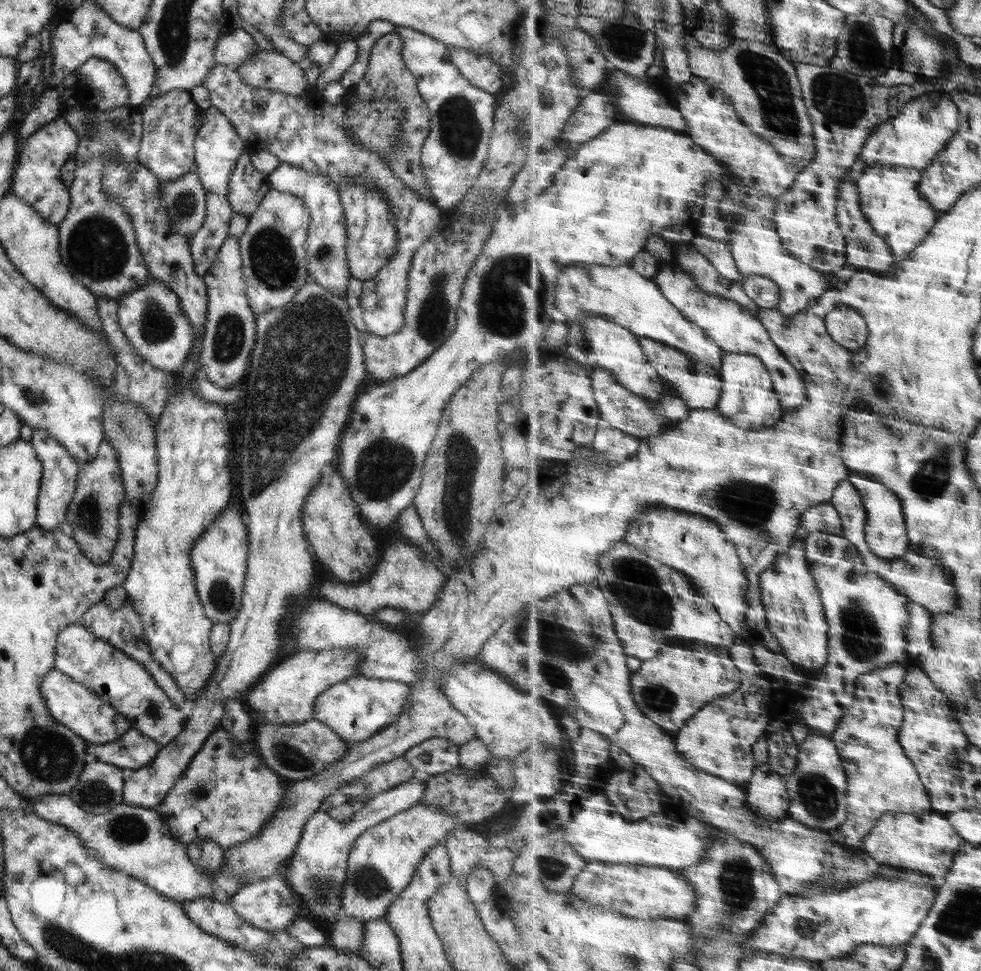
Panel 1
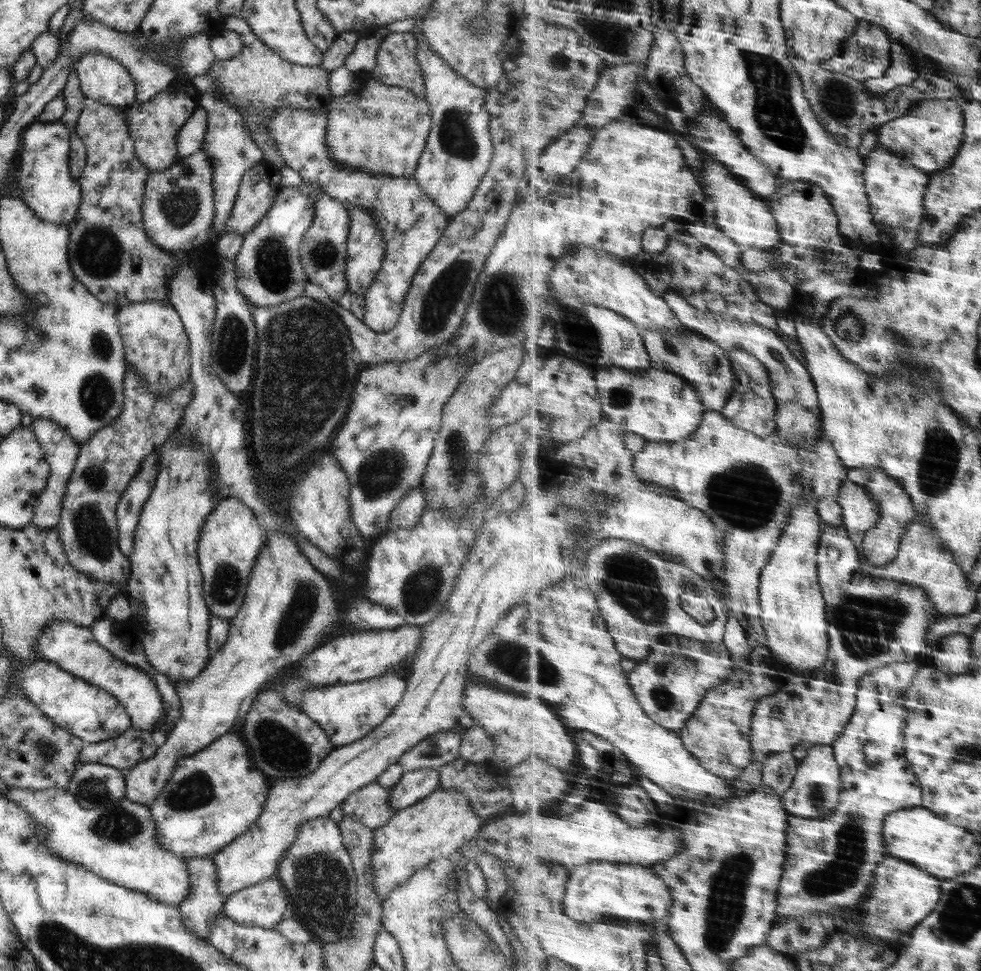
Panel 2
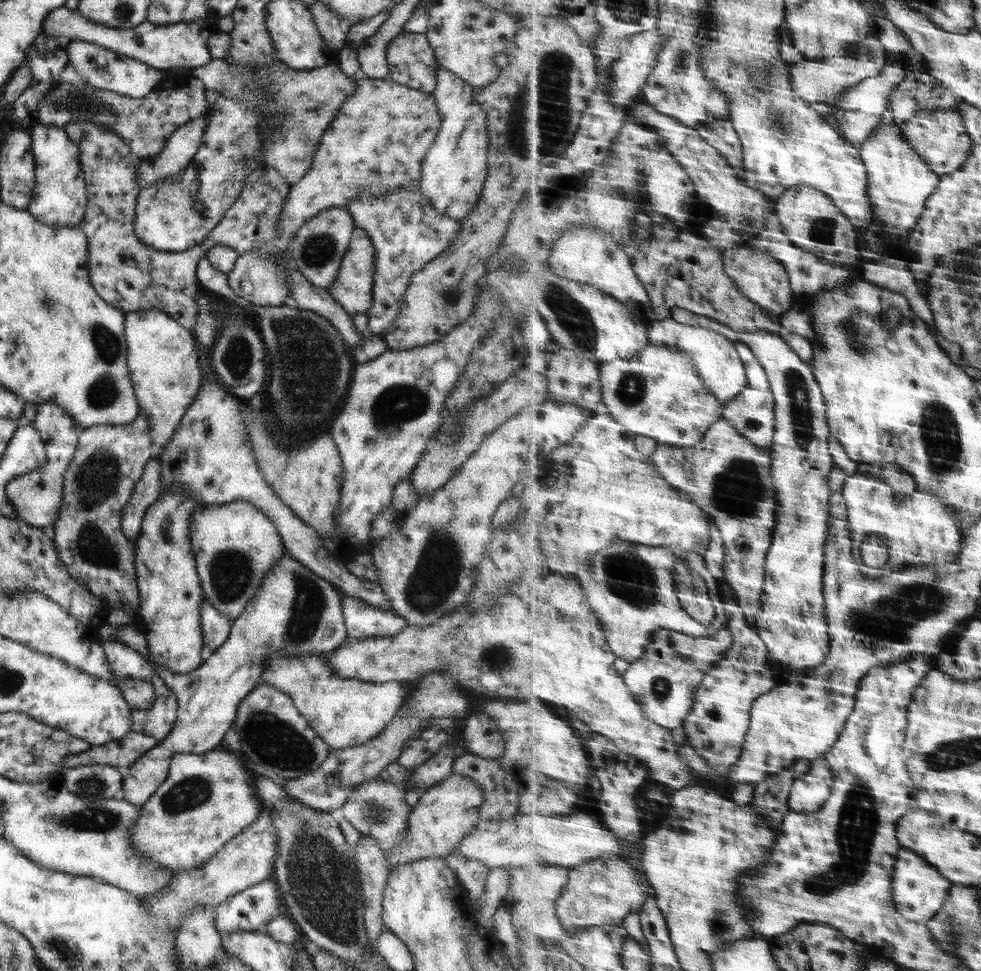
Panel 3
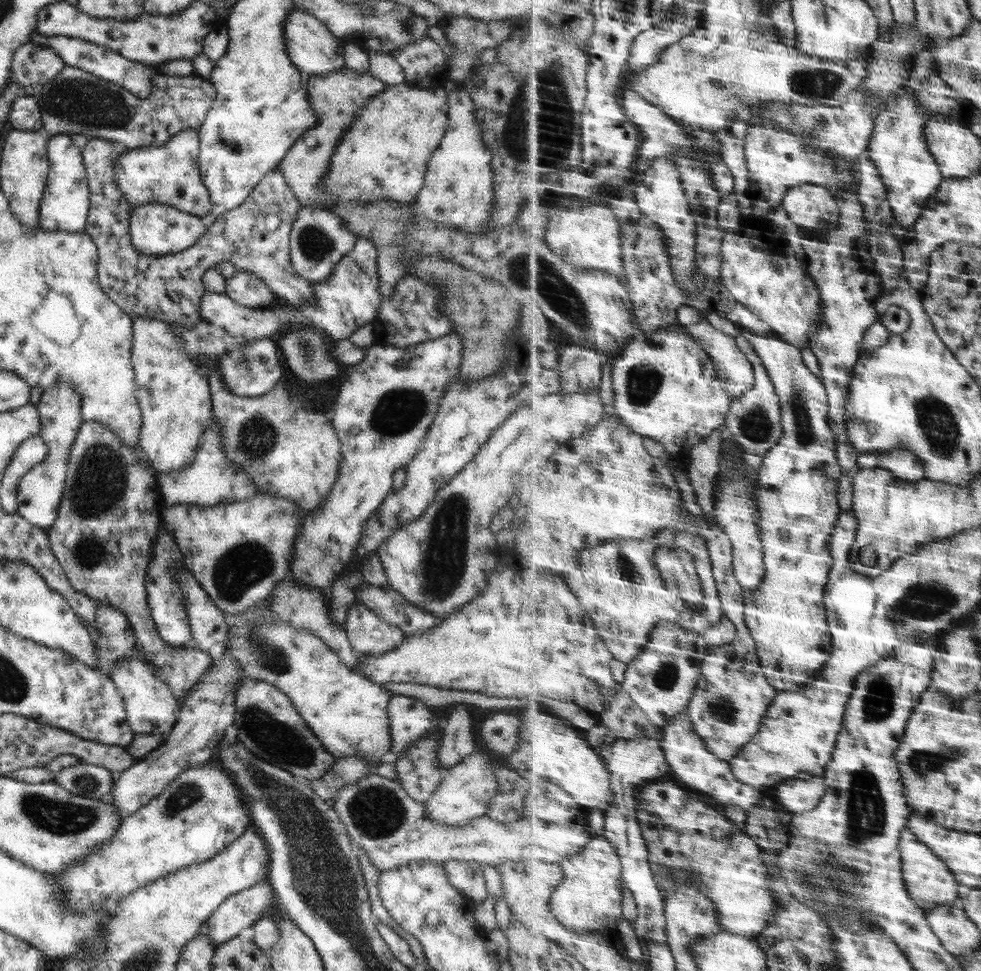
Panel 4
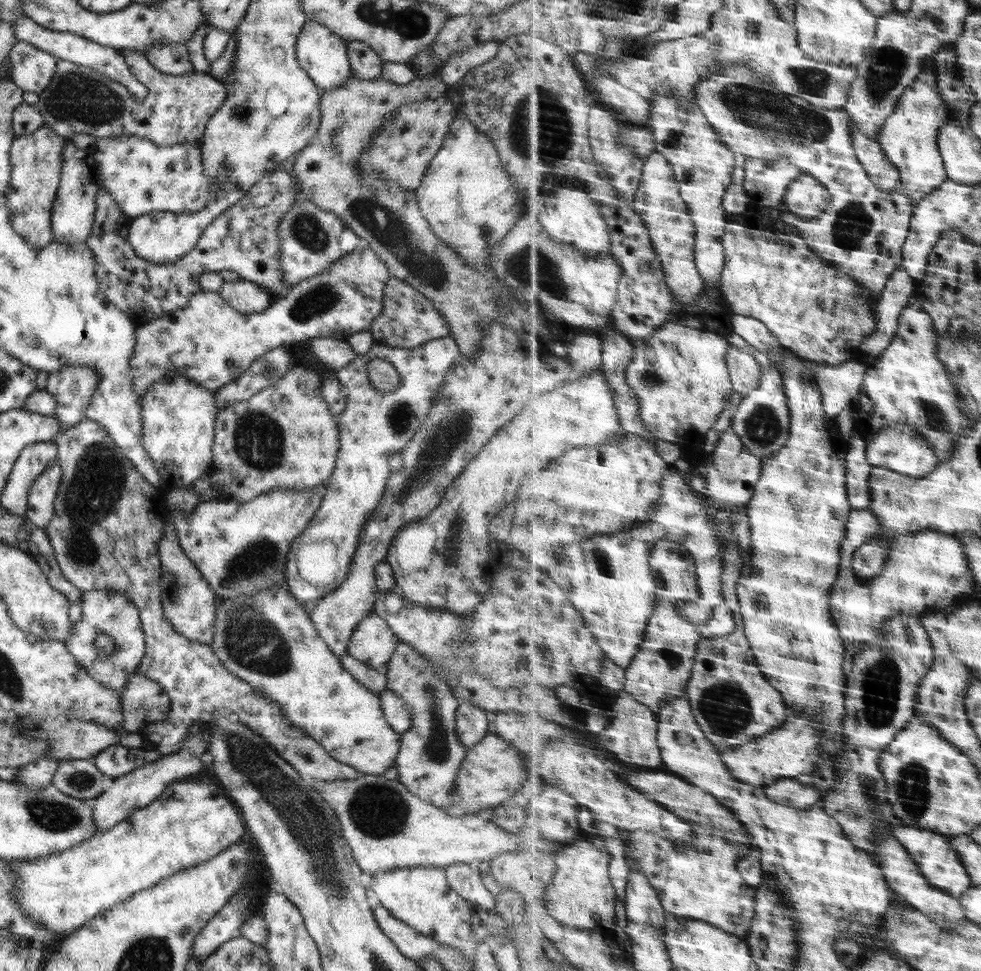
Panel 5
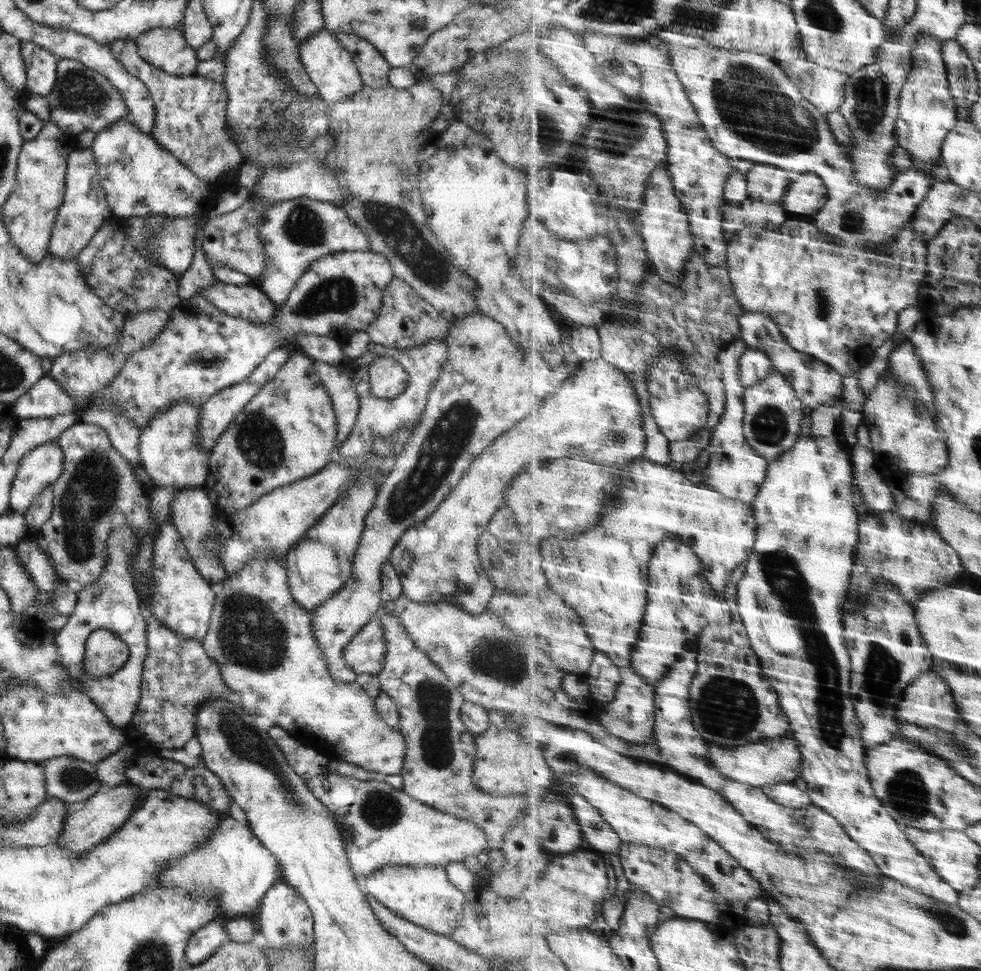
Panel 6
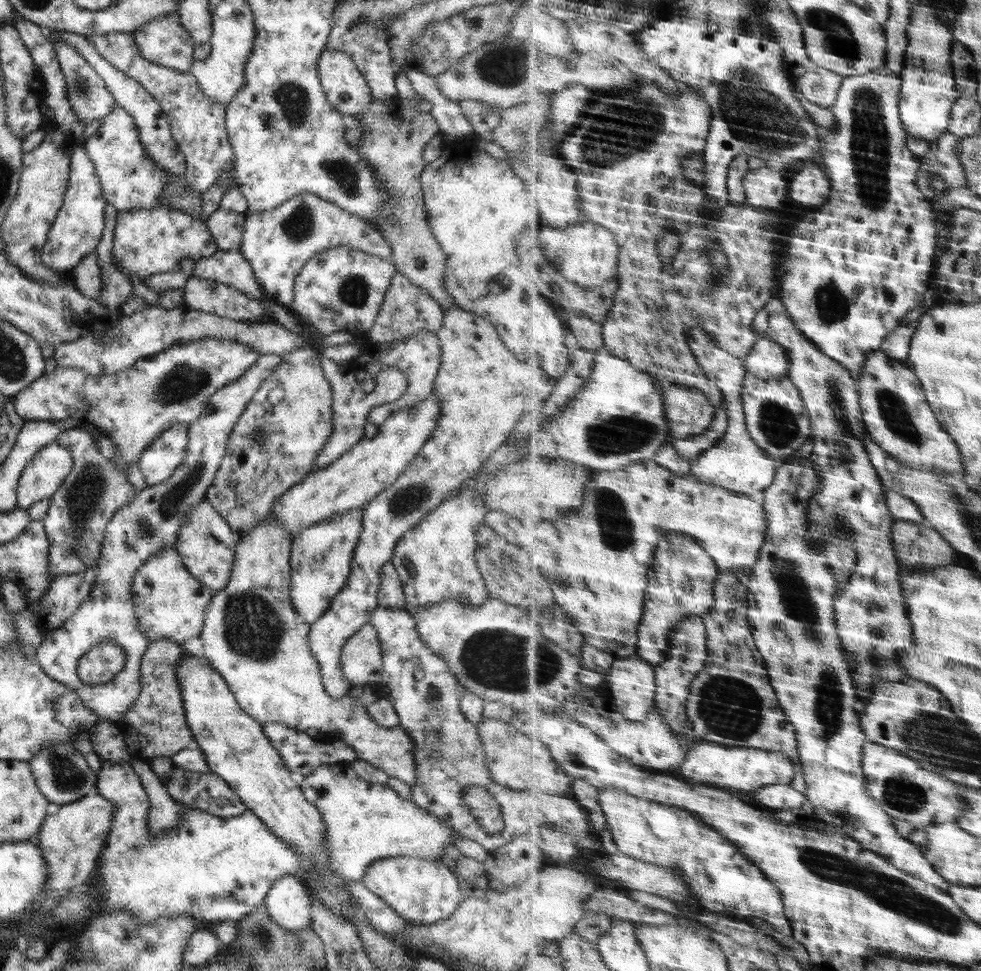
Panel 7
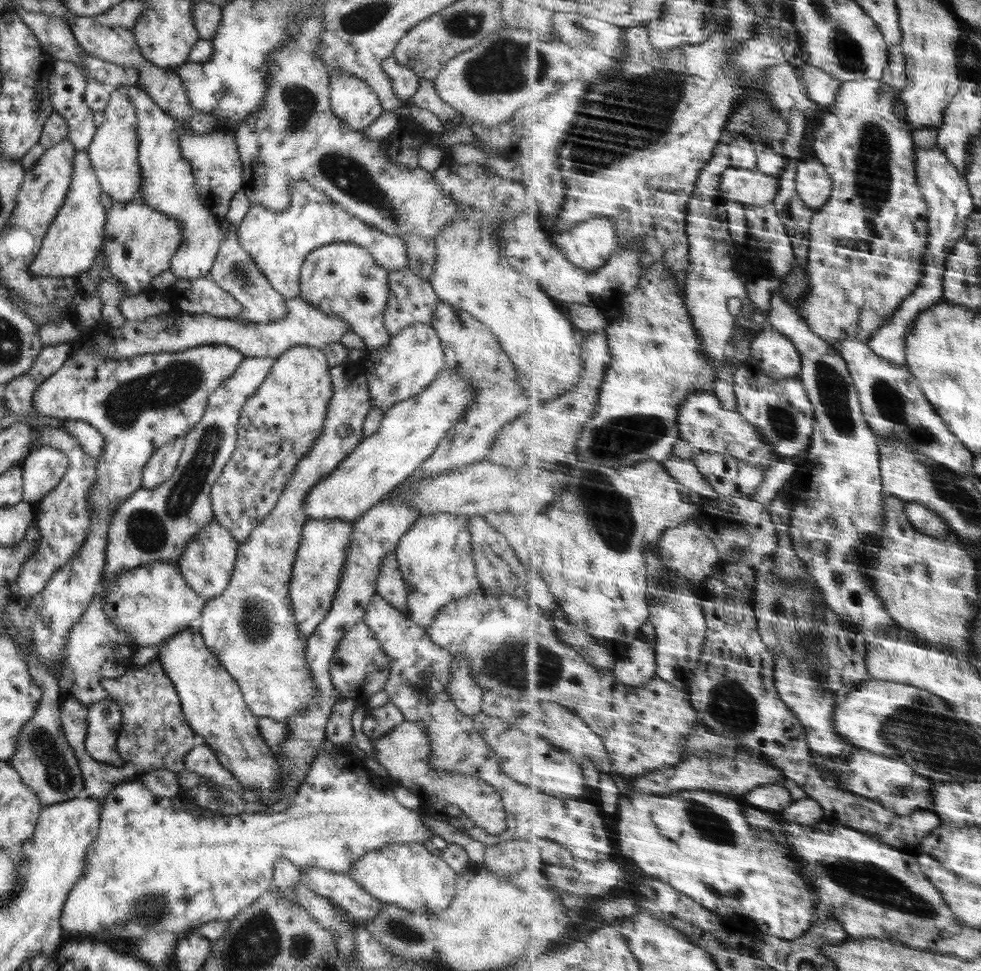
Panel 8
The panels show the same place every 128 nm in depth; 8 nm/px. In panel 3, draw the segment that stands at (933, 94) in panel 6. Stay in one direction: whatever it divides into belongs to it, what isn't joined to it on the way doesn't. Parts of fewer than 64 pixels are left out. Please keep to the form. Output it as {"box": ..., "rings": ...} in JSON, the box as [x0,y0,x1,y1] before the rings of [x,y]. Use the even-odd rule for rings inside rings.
{"box":[860,122,940,236],"rings":[[[899,122],[878,126],[860,147],[868,169],[868,198],[886,230],[895,236],[909,236],[924,214],[929,196],[936,191],[940,178],[925,159],[906,141]]]}

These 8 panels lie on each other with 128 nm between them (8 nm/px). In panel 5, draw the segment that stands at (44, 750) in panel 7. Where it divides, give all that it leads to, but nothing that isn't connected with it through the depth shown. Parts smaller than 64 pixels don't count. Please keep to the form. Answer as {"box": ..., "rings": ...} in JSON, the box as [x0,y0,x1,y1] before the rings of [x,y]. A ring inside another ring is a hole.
{"box":[49,759,106,803],"rings":[[[87,759],[59,760],[49,784],[69,798],[88,803],[106,786],[102,772]]]}

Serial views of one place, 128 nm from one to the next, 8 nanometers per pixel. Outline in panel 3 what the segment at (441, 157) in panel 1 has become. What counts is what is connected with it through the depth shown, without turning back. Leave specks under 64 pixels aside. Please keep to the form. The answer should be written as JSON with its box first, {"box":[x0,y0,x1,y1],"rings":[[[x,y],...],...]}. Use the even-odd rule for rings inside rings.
{"box":[417,67,488,222],"rings":[[[443,67],[434,70],[431,94],[440,123],[432,144],[423,155],[417,187],[439,214],[458,222],[474,207],[487,176],[488,138],[485,113],[473,101],[472,86]]]}

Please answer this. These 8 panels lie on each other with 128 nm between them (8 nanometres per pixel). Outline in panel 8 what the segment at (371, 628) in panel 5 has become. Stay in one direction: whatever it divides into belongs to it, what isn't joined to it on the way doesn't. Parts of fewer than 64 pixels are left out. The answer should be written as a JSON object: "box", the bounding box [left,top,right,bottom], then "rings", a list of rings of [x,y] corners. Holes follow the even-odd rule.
{"box":[328,620,388,707],"rings":[[[362,620],[344,632],[328,666],[331,682],[337,692],[342,697],[350,698],[357,705],[363,707],[365,707],[366,698],[370,694],[382,690],[388,672],[388,658],[381,650],[379,641]]]}

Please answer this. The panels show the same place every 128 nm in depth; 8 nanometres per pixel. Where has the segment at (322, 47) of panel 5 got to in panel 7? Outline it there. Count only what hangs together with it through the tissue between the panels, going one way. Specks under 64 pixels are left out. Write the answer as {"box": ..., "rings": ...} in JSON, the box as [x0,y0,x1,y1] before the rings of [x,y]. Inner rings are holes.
{"box":[316,48,372,119],"rings":[[[323,48],[316,62],[325,99],[339,114],[356,119],[372,101],[370,88],[344,52]]]}

